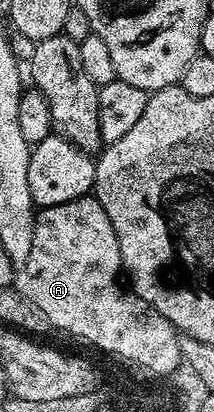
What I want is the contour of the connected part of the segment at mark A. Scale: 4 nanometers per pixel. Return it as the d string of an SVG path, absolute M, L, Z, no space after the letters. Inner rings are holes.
M89 196L70 200L66 204L46 206L35 215L30 256L18 279L20 293L48 313L52 328L65 330L66 333L73 334L108 354L117 354L152 374L171 376L182 361L176 327L152 306L147 306L131 289L124 287L123 290L120 278L122 282L118 236L114 232L114 224L110 224L110 216L106 216L96 197Z

